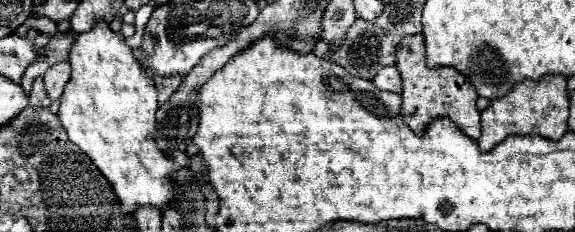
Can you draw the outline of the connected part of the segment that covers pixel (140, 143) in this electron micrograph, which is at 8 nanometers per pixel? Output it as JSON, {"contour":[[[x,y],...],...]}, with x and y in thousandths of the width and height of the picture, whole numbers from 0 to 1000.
{"contour":[[[172,91],[158,134],[137,142],[120,220],[123,332],[106,409],[103,513],[120,599],[155,668],[169,728],[203,823],[214,909],[235,918],[242,884],[287,901],[301,858],[301,737],[329,720],[329,668],[311,651],[283,668],[270,625],[273,384],[231,246],[231,211],[186,91]]]}

